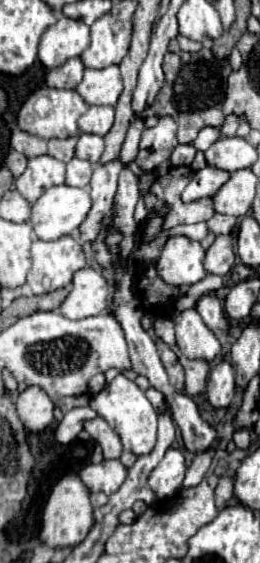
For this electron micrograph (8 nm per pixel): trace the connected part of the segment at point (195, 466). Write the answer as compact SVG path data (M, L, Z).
M209 448L205 452L196 454L191 466L187 470L185 482L183 482L185 488L197 486L197 482L201 482L201 478L206 475L211 466L215 452L217 452L217 448Z

